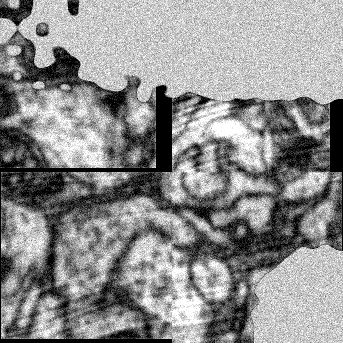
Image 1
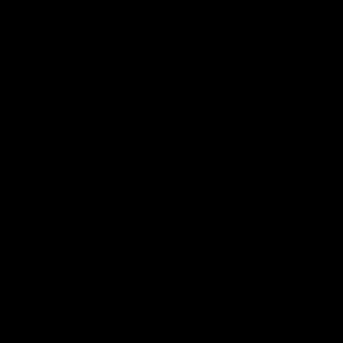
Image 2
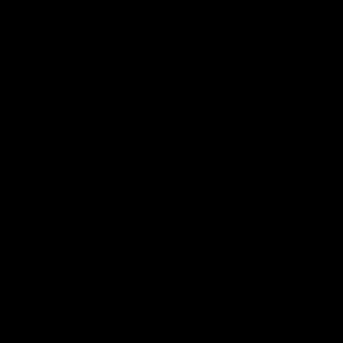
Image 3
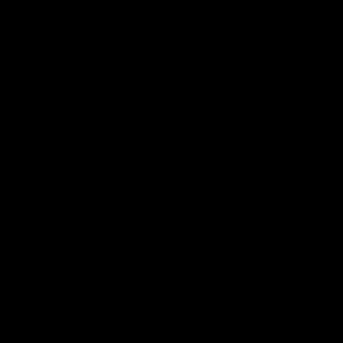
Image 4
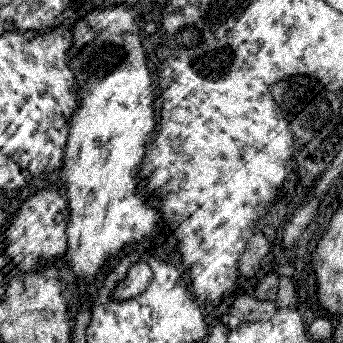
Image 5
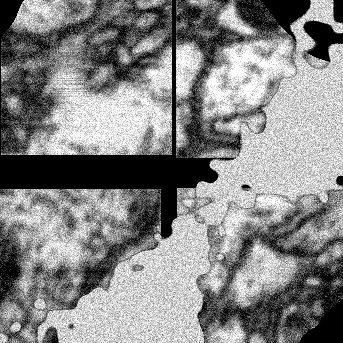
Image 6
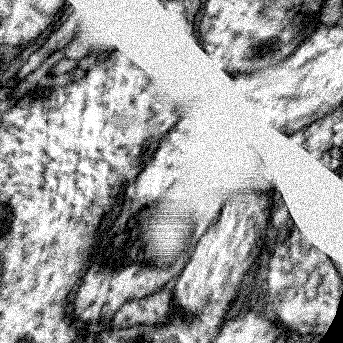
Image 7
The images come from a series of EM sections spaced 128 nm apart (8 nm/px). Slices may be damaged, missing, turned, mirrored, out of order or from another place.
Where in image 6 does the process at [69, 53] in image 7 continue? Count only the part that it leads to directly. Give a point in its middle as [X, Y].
[153, 40]

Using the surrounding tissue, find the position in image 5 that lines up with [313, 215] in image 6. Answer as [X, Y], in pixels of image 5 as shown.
[37, 280]

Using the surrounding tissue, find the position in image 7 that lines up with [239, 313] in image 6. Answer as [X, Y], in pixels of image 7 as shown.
[219, 255]

